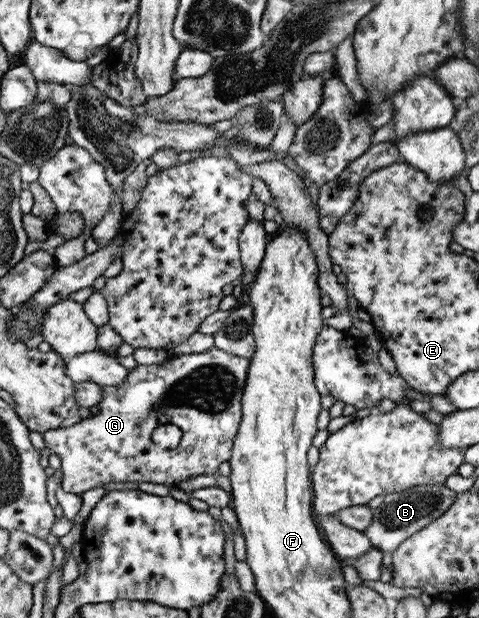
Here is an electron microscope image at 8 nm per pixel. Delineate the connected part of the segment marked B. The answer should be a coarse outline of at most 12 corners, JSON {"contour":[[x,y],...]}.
{"contour":[[445,483],[390,493],[364,533],[383,553],[452,507]]}

